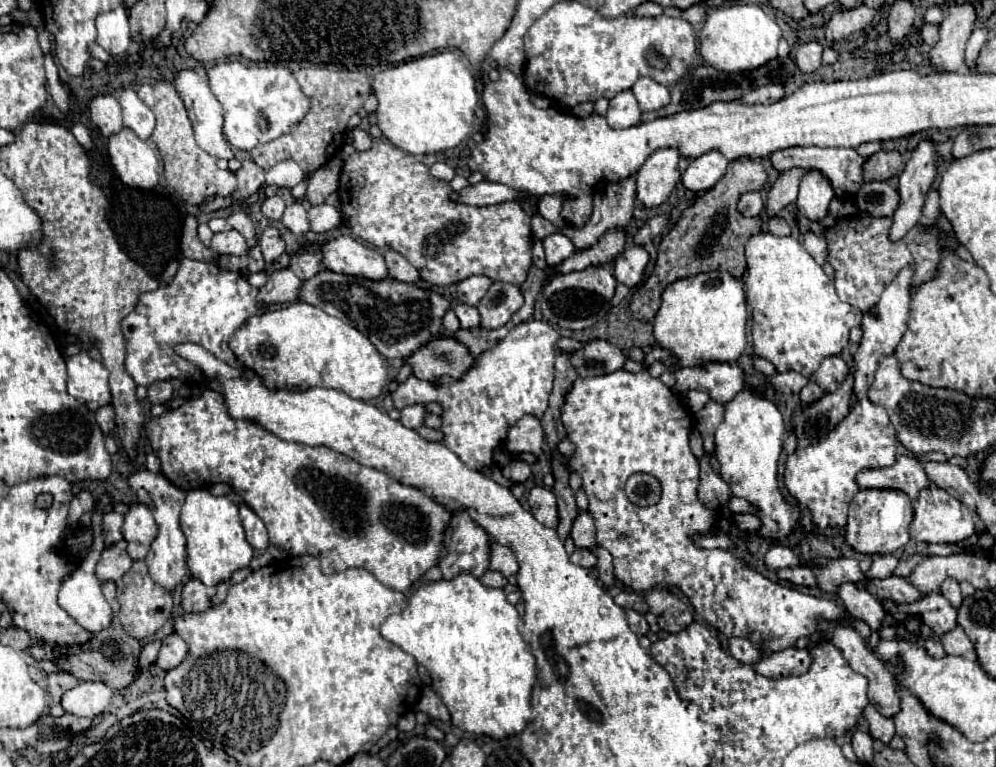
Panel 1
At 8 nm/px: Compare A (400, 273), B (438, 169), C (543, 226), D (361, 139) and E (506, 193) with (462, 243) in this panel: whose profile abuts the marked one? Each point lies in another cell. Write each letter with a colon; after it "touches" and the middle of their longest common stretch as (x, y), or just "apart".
A: touches (405, 257)
B: touches (434, 177)
C: touches (530, 228)
D: touches (366, 149)
E: touches (476, 205)

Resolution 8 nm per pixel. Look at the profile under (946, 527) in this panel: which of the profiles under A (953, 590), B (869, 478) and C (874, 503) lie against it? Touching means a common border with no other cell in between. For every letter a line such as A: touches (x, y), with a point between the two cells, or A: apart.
A: apart
B: touches (919, 492)
C: touches (911, 519)

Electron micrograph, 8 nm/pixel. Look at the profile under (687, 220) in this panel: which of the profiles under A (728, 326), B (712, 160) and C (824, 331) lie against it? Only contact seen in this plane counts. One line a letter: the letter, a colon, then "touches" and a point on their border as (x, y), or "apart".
A: touches (692, 275)
B: touches (717, 182)
C: touches (744, 252)

